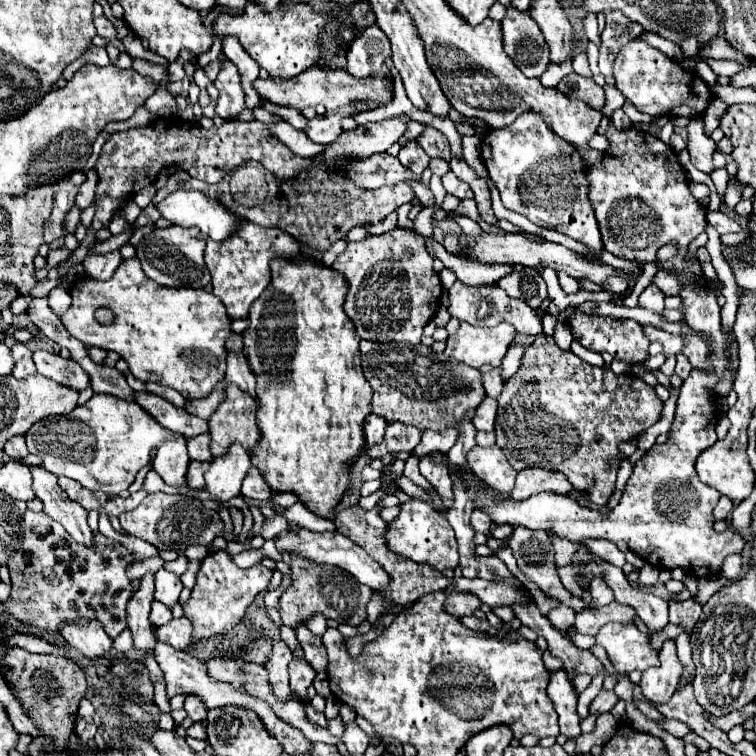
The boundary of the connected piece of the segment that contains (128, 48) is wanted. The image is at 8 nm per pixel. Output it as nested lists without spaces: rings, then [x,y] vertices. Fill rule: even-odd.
[[[132,33],[122,39],[122,43],[125,47],[125,51],[132,57],[141,58],[161,65],[167,65],[169,63],[166,58],[153,53],[149,49],[144,49],[141,44],[141,39],[134,36]]]

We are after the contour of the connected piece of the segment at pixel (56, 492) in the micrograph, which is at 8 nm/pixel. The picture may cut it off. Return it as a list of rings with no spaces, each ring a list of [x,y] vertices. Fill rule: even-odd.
[[[29,465],[29,469],[33,475],[35,495],[45,505],[43,511],[59,521],[75,541],[79,541],[81,545],[91,545],[93,531],[87,523],[87,511],[79,503],[73,503],[67,493],[57,485],[57,475],[49,473],[41,465]]]

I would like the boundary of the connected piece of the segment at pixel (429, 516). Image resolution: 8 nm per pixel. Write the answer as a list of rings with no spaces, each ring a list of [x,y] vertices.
[[[411,497],[407,503],[399,505],[399,515],[387,523],[385,527],[385,543],[393,553],[399,553],[407,559],[413,559],[421,565],[431,565],[437,571],[455,569],[459,565],[457,541],[449,521],[435,511],[427,501],[419,497]]]

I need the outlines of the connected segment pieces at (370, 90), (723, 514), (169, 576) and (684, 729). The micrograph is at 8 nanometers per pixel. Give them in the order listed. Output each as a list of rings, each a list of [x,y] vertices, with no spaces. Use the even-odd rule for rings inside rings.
[[[311,67],[297,77],[283,79],[283,77],[269,77],[269,79],[255,79],[255,89],[261,97],[269,99],[271,103],[283,105],[283,107],[293,107],[293,109],[307,109],[307,107],[317,107],[323,105],[325,109],[337,109],[345,107],[355,99],[367,101],[369,109],[387,105],[393,99],[391,83],[387,77],[367,77],[367,79],[357,79],[341,69],[321,69],[321,67]]]
[[[721,497],[719,499],[719,503],[717,503],[717,507],[713,509],[713,517],[719,521],[719,519],[727,519],[729,515],[731,515],[731,511],[733,511],[733,501],[729,501],[727,497]]]
[[[159,569],[155,573],[155,599],[165,603],[165,605],[175,605],[179,599],[179,593],[183,591],[181,577],[175,575],[173,571]]]
[[[665,718],[661,727],[662,729],[664,729],[665,731],[677,738],[683,738],[687,733],[691,731],[686,724],[675,719]]]

